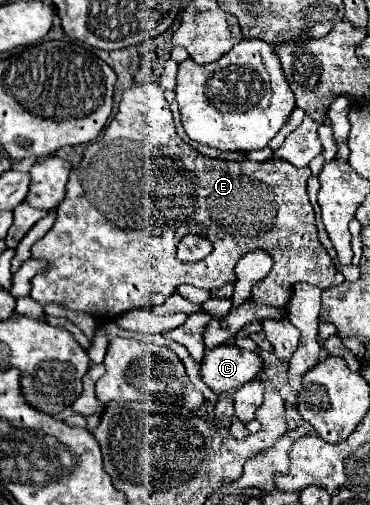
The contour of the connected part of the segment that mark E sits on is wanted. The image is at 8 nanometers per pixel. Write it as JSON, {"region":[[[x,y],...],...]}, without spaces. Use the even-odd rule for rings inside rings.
{"region":[[[154,82],[136,84],[122,94],[118,112],[106,126],[104,134],[88,144],[82,162],[72,168],[66,184],[66,198],[56,210],[58,216],[54,228],[34,244],[32,256],[44,258],[50,268],[32,280],[30,296],[42,306],[54,302],[68,310],[92,314],[94,318],[98,312],[114,312],[114,308],[118,308],[118,296],[114,296],[114,304],[110,304],[110,308],[98,308],[98,304],[94,304],[94,296],[106,296],[106,292],[98,292],[98,268],[102,268],[102,264],[98,264],[98,252],[106,252],[102,244],[106,244],[114,232],[122,232],[122,314],[134,308],[162,304],[162,300],[174,294],[180,284],[214,290],[236,282],[234,266],[252,250],[264,250],[273,260],[268,276],[251,291],[248,300],[252,304],[284,308],[290,302],[292,286],[296,282],[308,282],[322,290],[338,286],[344,282],[344,276],[318,242],[314,210],[306,194],[308,178],[310,168],[296,168],[286,160],[270,158],[266,162],[232,162],[200,154],[178,138],[172,112],[164,98],[164,88]],[[190,232],[204,234],[212,242],[214,250],[204,260],[184,264],[176,258],[176,246],[178,240]],[[90,264],[94,264],[94,284],[90,284]]]}

